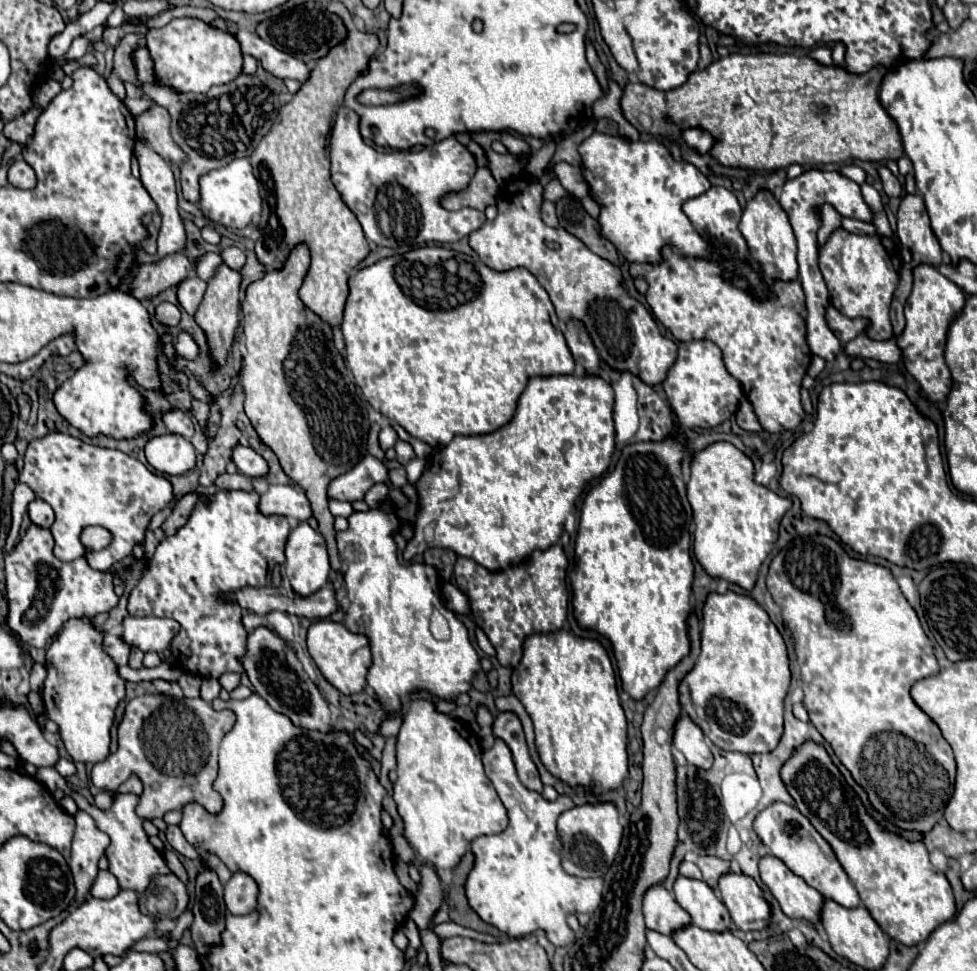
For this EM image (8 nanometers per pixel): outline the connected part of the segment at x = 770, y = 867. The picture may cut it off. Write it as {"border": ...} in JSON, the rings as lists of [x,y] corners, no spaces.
{"border":[[[763,855],[759,859],[759,871],[763,883],[789,917],[801,917],[811,923],[819,921],[823,895],[817,889],[811,889],[799,875],[791,873],[775,855]]]}

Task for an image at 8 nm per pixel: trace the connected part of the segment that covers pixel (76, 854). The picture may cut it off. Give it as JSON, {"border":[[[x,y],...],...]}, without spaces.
{"border":[[[81,809],[77,811],[75,821],[77,821],[77,831],[73,839],[73,855],[69,865],[77,887],[77,899],[81,899],[89,893],[89,887],[97,877],[99,871],[97,861],[103,857],[109,845],[109,837],[103,831],[99,831],[91,815],[87,815]]]}

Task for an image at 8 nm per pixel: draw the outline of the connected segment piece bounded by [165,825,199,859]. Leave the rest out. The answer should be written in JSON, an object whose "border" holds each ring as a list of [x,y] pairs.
{"border":[[[167,825],[167,829],[165,829],[165,837],[167,837],[169,845],[171,845],[175,851],[179,851],[181,855],[185,855],[187,859],[195,859],[195,857],[199,857],[199,853],[195,851],[195,847],[191,847],[191,845],[187,843],[187,839],[183,837],[183,833],[181,833],[181,829],[179,829],[177,825]]]}

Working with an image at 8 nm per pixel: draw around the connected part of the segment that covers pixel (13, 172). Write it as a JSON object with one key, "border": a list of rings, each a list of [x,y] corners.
{"border":[[[19,159],[9,167],[9,183],[19,189],[33,189],[37,183],[37,177],[35,177],[35,171],[23,159]]]}

